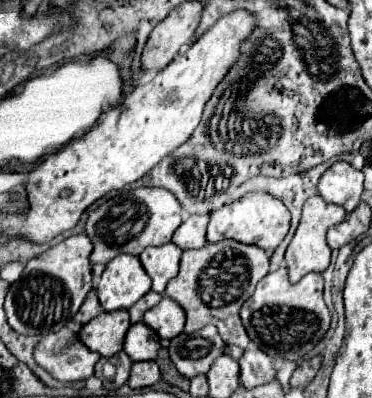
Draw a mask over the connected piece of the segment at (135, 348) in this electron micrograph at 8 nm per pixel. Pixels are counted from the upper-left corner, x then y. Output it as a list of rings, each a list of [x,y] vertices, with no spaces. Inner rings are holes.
[[[143,322],[133,324],[129,328],[123,350],[129,354],[129,358],[133,362],[155,360],[159,348],[161,348],[159,346],[159,336],[155,336],[155,332],[151,332],[151,328],[147,328]]]

